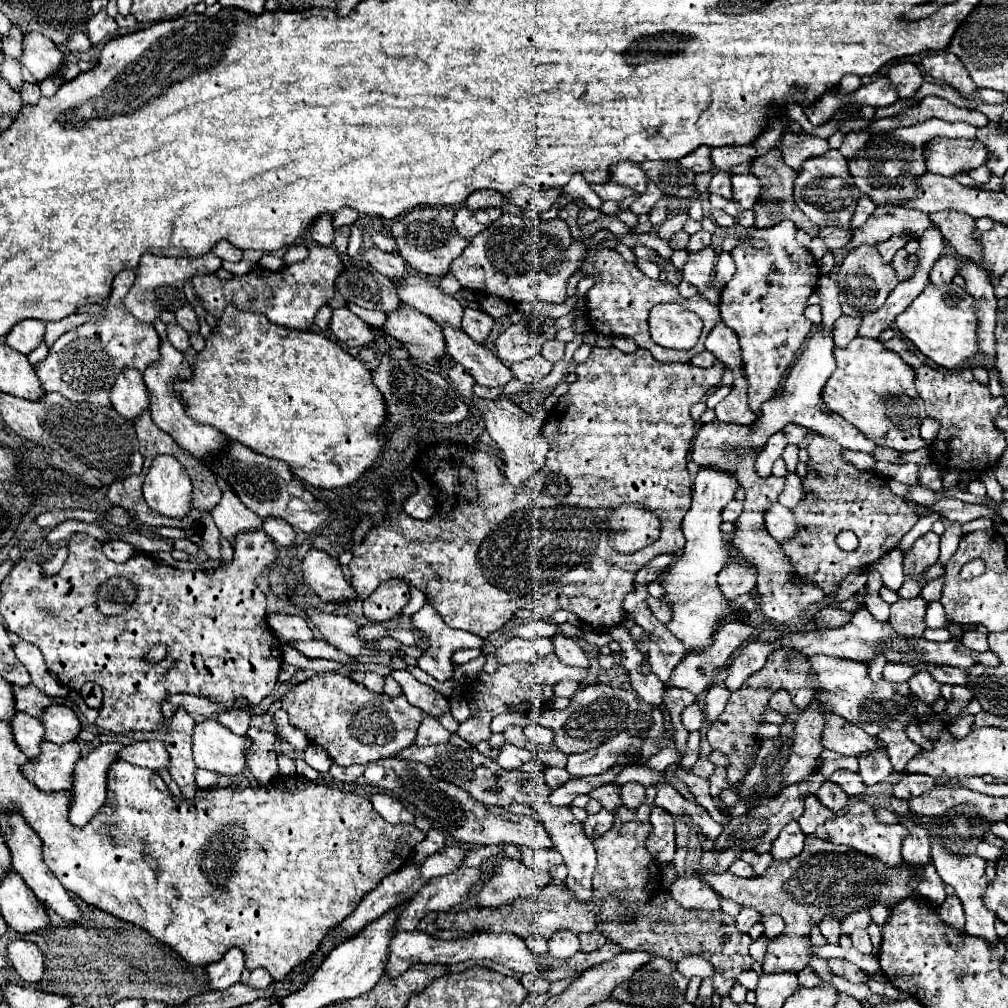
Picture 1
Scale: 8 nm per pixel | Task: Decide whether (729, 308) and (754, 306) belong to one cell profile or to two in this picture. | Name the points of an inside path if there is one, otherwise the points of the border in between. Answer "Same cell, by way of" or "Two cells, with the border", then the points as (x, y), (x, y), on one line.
Same cell, by way of (743, 309)

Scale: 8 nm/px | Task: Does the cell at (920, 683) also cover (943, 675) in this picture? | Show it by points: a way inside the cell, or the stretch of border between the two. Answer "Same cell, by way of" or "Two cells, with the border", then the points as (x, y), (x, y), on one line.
Two cells, with the border (917, 670), (929, 671), (931, 673), (931, 676), (934, 677), (936, 681), (939, 681), (941, 684)

